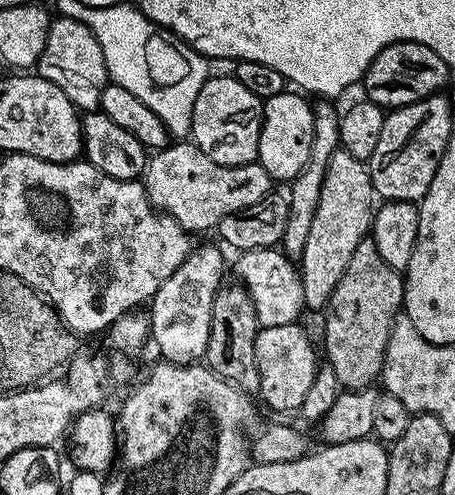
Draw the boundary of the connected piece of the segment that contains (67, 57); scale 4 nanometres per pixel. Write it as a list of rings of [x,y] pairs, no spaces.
[[[58,16],[51,21],[47,43],[44,44],[36,70],[39,75],[62,88],[79,111],[94,112],[101,107],[102,93],[108,84],[104,52],[100,52],[96,36],[92,36],[92,32],[81,20]]]

